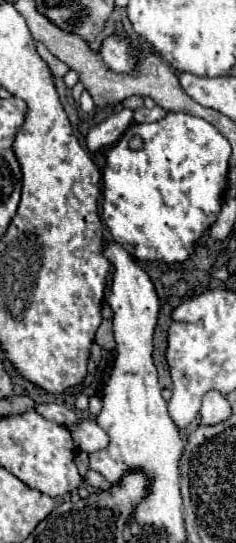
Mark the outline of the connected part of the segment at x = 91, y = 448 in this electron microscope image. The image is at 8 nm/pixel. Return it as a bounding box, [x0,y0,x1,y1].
[69,420,109,454]

